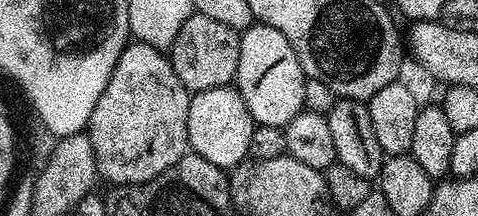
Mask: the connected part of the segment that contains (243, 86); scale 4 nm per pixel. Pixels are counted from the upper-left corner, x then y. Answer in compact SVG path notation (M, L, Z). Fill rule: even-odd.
M256 21L240 34L239 64L235 79L256 124L284 128L304 110L305 76L301 61L297 61L297 53L293 53L293 45L289 45L285 33L277 33L277 29L267 23Z

